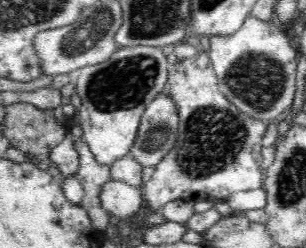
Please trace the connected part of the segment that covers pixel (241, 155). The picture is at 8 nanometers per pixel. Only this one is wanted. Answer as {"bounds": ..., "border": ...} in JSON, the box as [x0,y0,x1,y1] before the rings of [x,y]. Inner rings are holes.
{"bounds":[141,50,267,210],"border":[[[194,50],[190,54],[179,56],[177,63],[169,65],[168,69],[165,92],[176,107],[178,130],[173,147],[155,164],[151,178],[141,185],[145,207],[160,210],[165,203],[176,199],[194,202],[209,199],[222,201],[232,193],[261,187],[262,170],[251,151],[255,145],[261,144],[267,123],[241,111],[218,90],[215,71],[207,53]]]}

